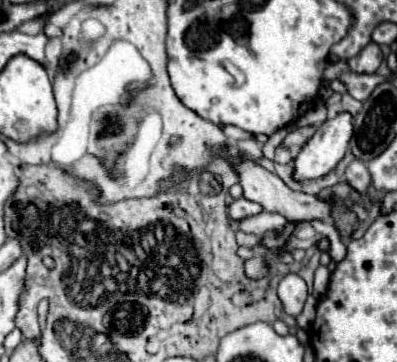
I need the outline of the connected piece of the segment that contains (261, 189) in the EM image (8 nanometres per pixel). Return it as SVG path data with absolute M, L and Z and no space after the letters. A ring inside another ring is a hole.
M244 160L240 164L234 164L236 166L236 172L240 176L240 186L244 190L244 198L250 200L250 202L258 202L266 212L278 212L282 214L288 222L292 224L298 224L298 222L314 222L314 220L326 220L332 216L332 208L326 200L320 200L318 196L312 196L312 194L306 194L306 192L294 192L290 190L276 174L264 170L262 166L250 162L250 160Z

